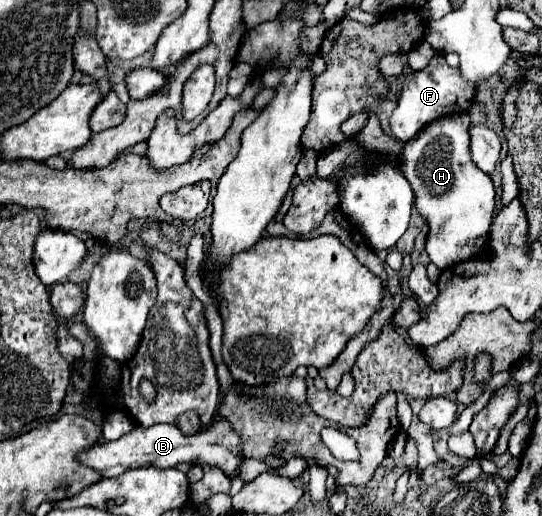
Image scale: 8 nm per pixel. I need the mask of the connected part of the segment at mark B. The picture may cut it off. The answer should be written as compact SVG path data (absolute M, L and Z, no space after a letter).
M215 416L209 430L203 430L201 434L193 434L193 436L185 436L173 424L157 424L151 428L137 426L135 430L131 430L119 440L93 446L89 452L81 454L81 462L89 468L95 468L105 478L115 478L127 470L149 468L149 466L159 470L169 470L169 468L177 468L177 464L181 462L219 468L225 476L231 478L241 468L241 462L245 460L241 450L243 450L243 442L241 442L241 436L233 432L233 424L227 418Z

